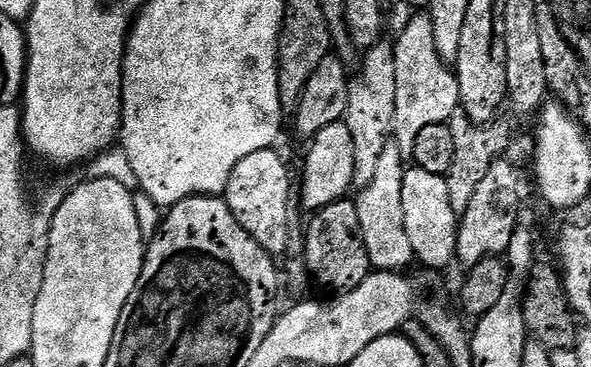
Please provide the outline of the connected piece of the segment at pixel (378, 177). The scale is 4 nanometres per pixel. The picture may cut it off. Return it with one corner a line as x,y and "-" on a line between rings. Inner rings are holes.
390,141
386,149
382,149
382,158
370,180
370,185
359,188
354,202
358,209
360,236
366,245
366,253
370,257
373,268
378,271
399,272
408,262
413,262
410,237
406,237
406,217
402,213
402,181
406,170
406,161

